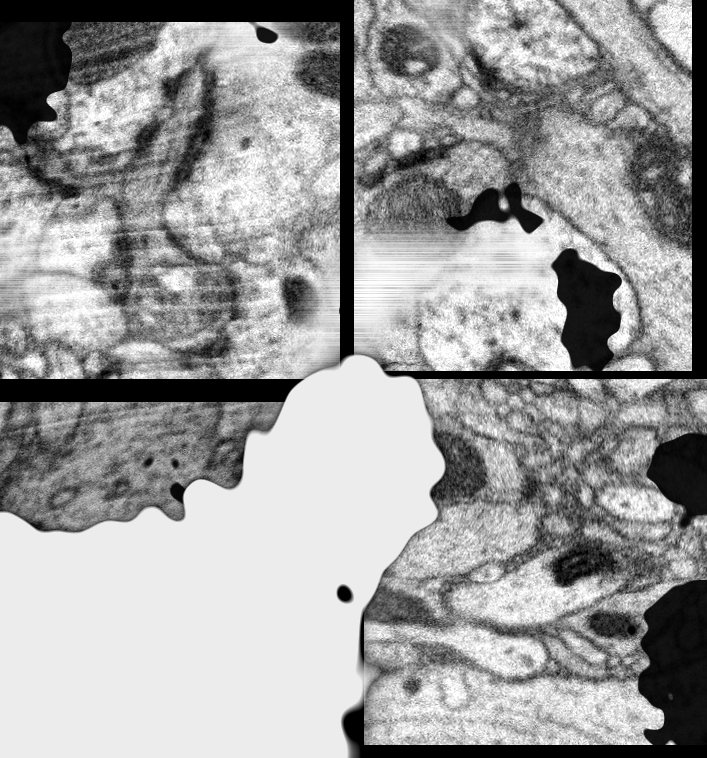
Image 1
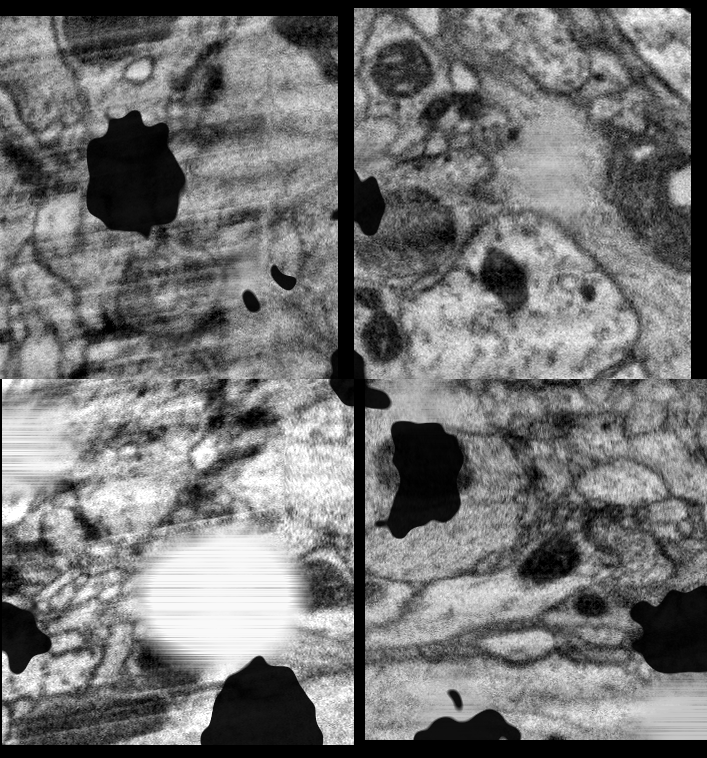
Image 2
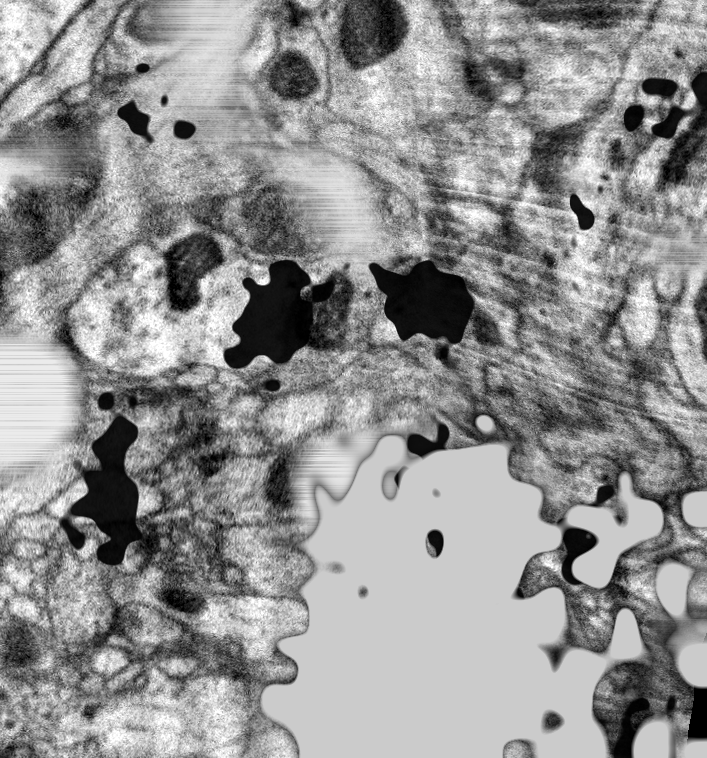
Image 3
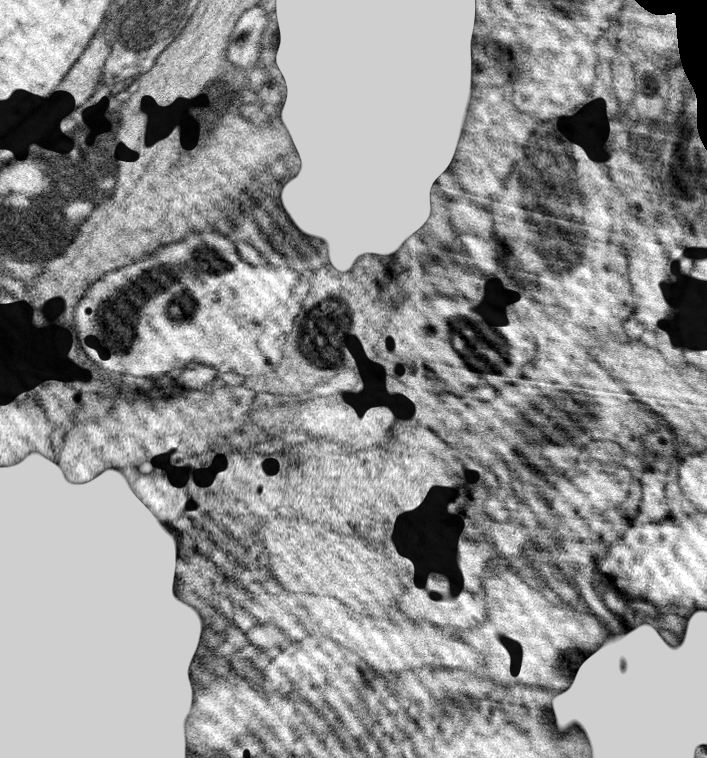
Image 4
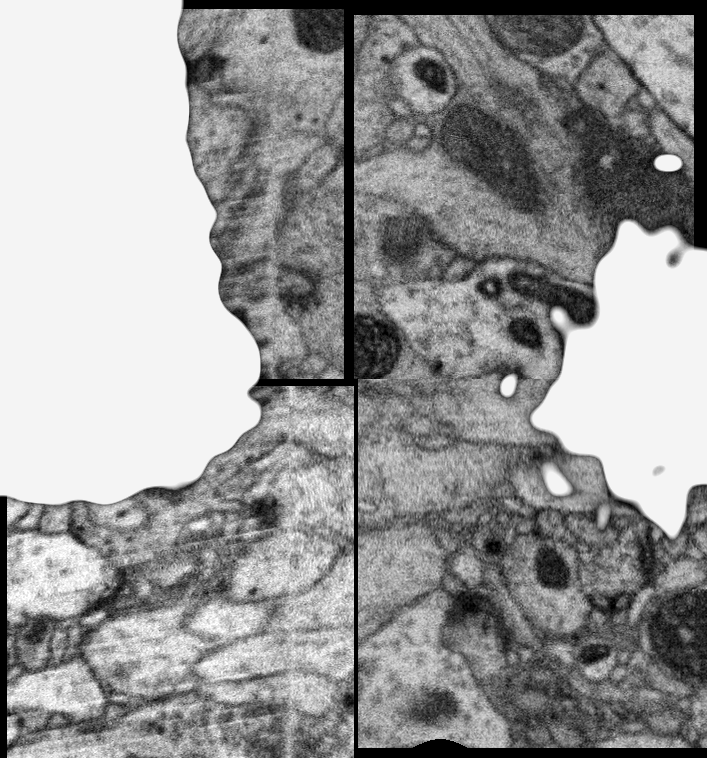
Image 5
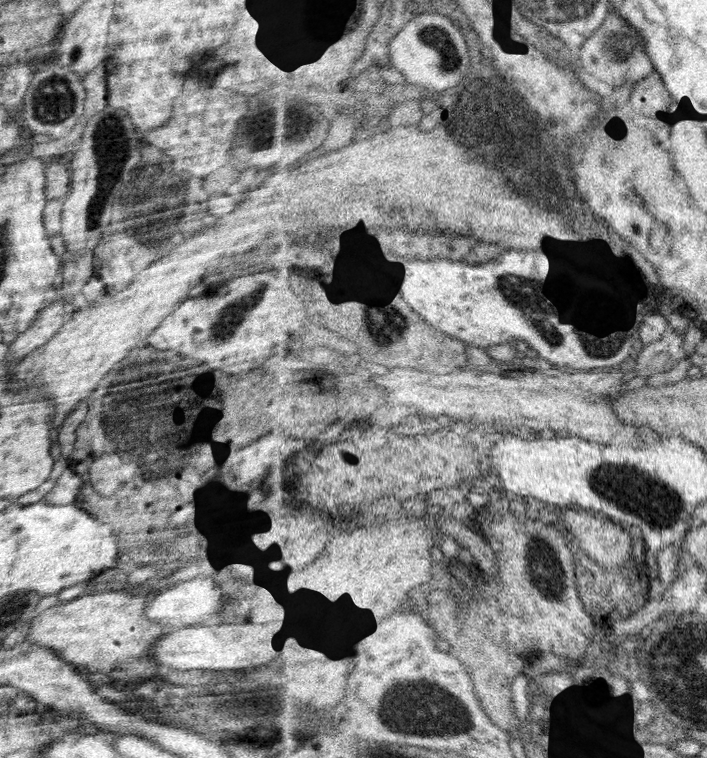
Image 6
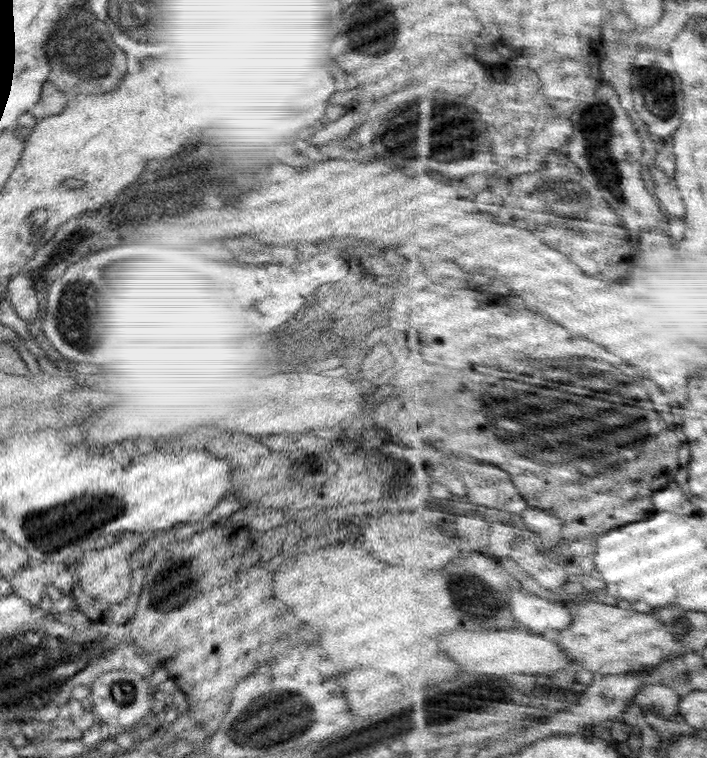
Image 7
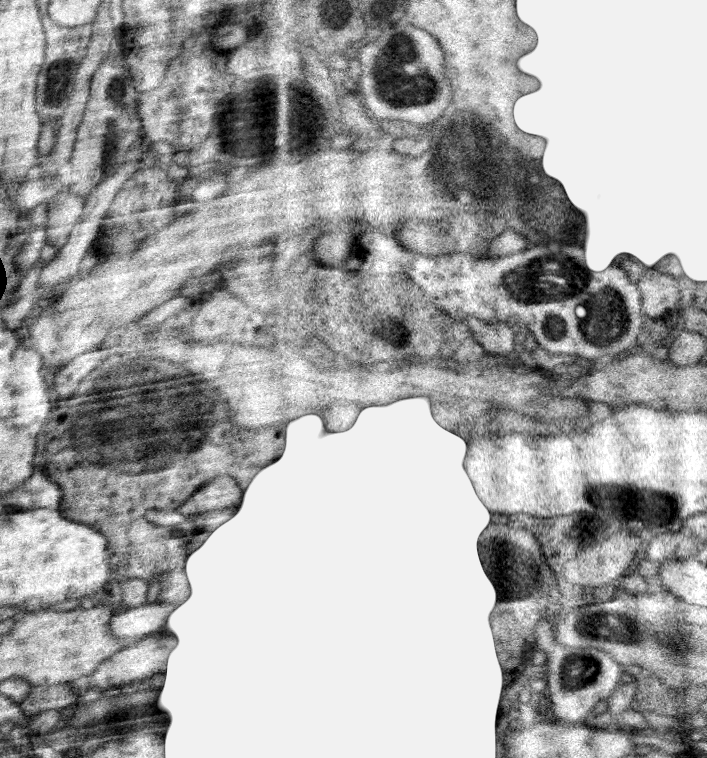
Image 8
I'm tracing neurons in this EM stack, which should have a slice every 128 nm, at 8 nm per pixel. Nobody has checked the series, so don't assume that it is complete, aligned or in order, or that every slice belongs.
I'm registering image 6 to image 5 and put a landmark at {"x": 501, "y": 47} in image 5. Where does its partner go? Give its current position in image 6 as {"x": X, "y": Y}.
{"x": 516, "y": 14}

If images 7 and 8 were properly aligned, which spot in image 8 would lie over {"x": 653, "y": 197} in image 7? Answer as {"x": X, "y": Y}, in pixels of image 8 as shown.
{"x": 63, "y": 189}

